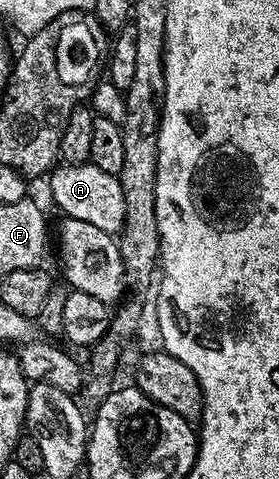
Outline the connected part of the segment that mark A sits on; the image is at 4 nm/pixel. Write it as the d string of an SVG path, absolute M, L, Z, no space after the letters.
M66 163L55 166L49 172L50 195L54 203L63 212L65 218L76 221L88 221L104 229L109 235L117 236L126 224L126 206L124 205L124 189L117 175L104 173L95 163Z

